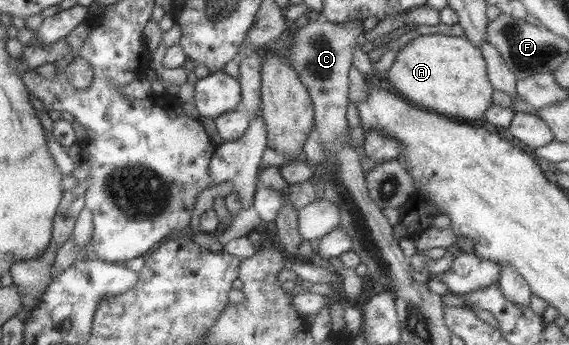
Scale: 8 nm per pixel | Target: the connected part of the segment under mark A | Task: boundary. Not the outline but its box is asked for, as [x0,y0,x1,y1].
[385,31,494,121]

